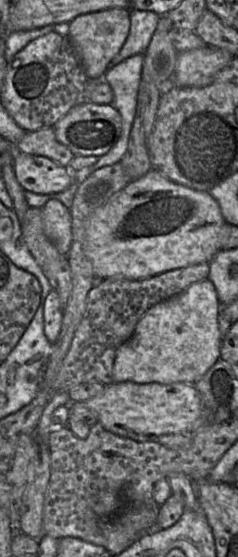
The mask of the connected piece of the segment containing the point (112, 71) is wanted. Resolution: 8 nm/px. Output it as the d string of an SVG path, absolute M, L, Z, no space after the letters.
M136 54L108 68L104 73L102 79L107 82L113 90L112 105L121 116L121 134L114 146L103 156L99 157L95 164L80 171L73 171L76 181L82 177L86 177L99 168L120 162L123 157L127 149L133 121L137 113L142 66L143 54Z

